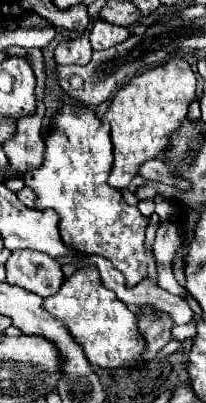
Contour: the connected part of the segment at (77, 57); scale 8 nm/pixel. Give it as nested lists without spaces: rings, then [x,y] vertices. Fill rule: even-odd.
[[[90,21],[87,30],[79,38],[59,42],[59,46],[55,48],[55,60],[57,60],[57,64],[79,64],[79,66],[89,64],[91,54],[93,54],[89,36],[94,23],[94,21]]]

